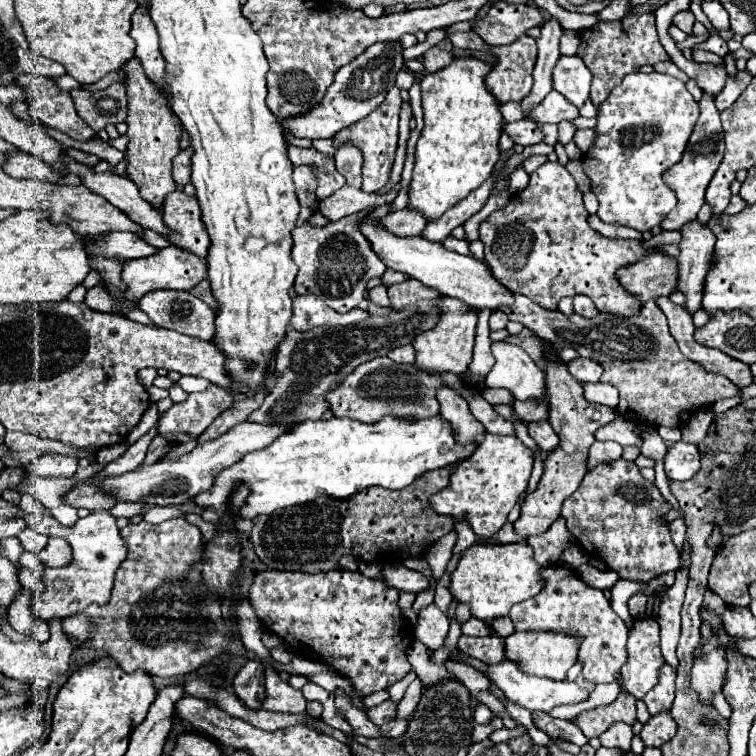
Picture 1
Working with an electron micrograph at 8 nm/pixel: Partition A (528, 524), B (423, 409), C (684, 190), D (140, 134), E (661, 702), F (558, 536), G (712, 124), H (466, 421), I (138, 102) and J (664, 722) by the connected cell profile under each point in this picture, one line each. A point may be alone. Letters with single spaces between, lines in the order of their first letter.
A
B
C G
D I
E
F
H
J

